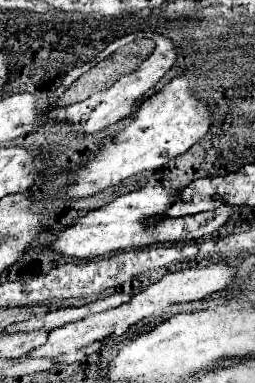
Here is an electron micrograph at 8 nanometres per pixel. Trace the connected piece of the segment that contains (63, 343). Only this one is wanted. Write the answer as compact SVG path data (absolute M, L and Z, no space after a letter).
M215 263L215 265L207 265L207 267L195 267L195 269L185 269L185 271L165 275L161 281L149 285L141 293L133 295L131 301L127 301L127 303L123 303L115 309L109 309L109 311L103 311L103 313L93 313L93 315L89 315L89 317L85 317L77 323L69 323L69 325L63 325L63 327L57 327L57 329L49 331L45 345L33 349L29 353L29 357L49 357L49 359L55 359L57 363L65 363L65 365L81 363L91 353L97 353L103 343L121 337L131 325L139 323L141 319L151 317L155 313L161 313L169 305L201 301L207 295L225 289L227 285L233 283L233 275L235 275L235 269L225 265L225 263Z

